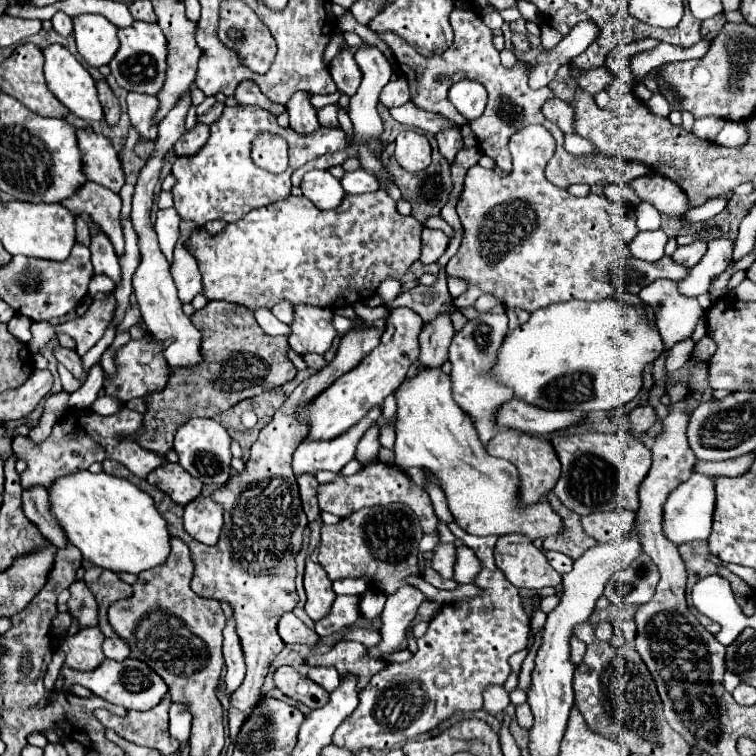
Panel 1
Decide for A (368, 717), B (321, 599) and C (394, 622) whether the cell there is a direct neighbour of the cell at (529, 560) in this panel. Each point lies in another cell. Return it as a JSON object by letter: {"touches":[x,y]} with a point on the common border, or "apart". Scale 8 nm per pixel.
{"A":{"touches":[499,569]},"B":"apart","C":"apart"}

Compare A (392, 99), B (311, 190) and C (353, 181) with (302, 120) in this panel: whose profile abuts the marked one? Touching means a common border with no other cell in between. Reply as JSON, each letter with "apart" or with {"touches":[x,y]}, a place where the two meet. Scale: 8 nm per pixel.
{"A":"apart","B":"apart","C":"apart"}

